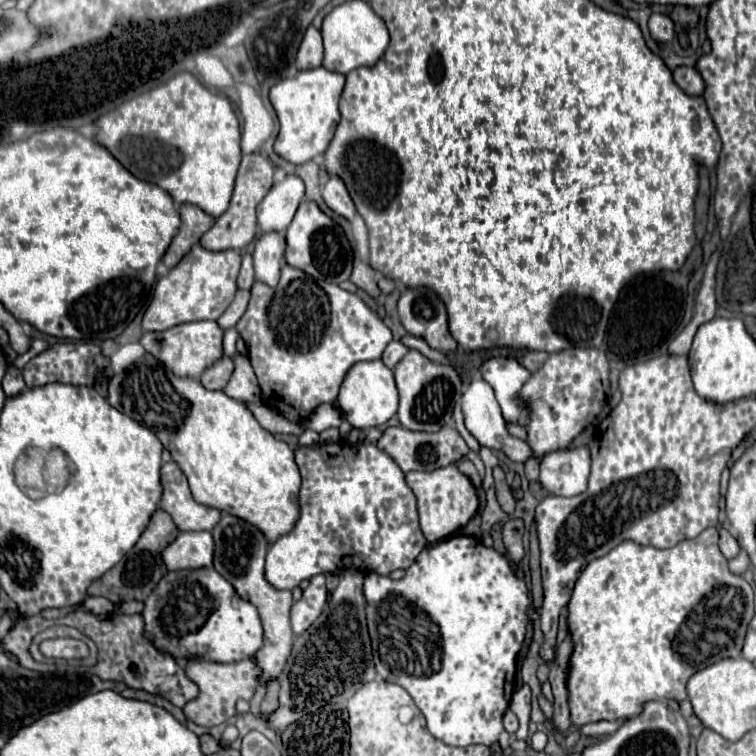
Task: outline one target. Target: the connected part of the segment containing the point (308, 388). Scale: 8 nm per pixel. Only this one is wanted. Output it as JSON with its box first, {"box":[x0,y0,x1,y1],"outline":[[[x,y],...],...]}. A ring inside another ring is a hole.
{"box":[236,264,392,422],"outline":[[[288,264],[282,268],[276,288],[254,282],[248,310],[236,324],[236,330],[248,346],[248,356],[262,388],[262,400],[290,422],[304,422],[320,404],[336,404],[340,384],[344,382],[348,370],[356,362],[378,360],[384,352],[384,346],[388,346],[388,342],[392,340],[390,328],[358,296],[342,290],[336,284],[316,280]],[[292,342],[298,344],[296,350],[290,350]],[[304,342],[308,342],[306,348],[302,346]]]}

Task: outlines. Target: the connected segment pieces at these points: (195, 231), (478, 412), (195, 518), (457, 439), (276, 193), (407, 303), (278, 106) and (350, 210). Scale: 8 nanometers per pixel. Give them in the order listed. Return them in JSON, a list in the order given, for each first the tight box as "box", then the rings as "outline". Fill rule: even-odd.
[{"box":[162,206,214,268],"outline":[[[180,206],[180,218],[180,232],[162,258],[168,268],[174,268],[184,258],[184,254],[188,254],[188,250],[200,242],[200,238],[212,228],[214,222],[214,218],[210,214],[204,214],[204,210],[198,206]]]},{"box":[462,378,530,462],"outline":[[[474,378],[468,386],[468,390],[464,392],[462,396],[462,412],[464,412],[464,422],[466,422],[466,428],[468,432],[486,448],[492,448],[492,450],[502,450],[506,452],[506,456],[514,462],[526,462],[530,458],[530,448],[524,440],[518,440],[518,438],[512,438],[506,430],[506,422],[500,414],[500,406],[494,398],[494,390],[492,386],[488,386],[488,382],[484,382],[484,378]]]},{"box":[162,462,220,530],"outline":[[[176,462],[162,464],[162,508],[172,516],[178,530],[212,530],[220,522],[220,510],[198,504],[192,498],[188,480]]]},{"box":[378,426,468,470],"outline":[[[402,426],[398,428],[386,428],[382,438],[378,440],[378,446],[404,470],[436,470],[448,464],[454,464],[456,460],[462,460],[468,454],[468,444],[464,442],[464,438],[452,428],[452,426],[444,426],[442,430],[430,434],[430,432],[412,432],[406,430]]]},{"box":[256,176,304,232],"outline":[[[286,176],[286,180],[274,184],[256,210],[262,232],[272,232],[272,230],[286,232],[302,200],[304,200],[302,178]]]},{"box":[398,288,456,350],"outline":[[[406,288],[398,300],[398,316],[406,332],[424,338],[430,348],[456,350],[456,340],[448,330],[446,306],[430,288]]]},{"box":[270,66,346,164],"outline":[[[324,66],[298,72],[294,78],[280,80],[270,88],[270,102],[280,120],[280,132],[274,144],[276,154],[292,164],[304,164],[318,154],[324,154],[336,126],[340,122],[338,100],[344,90],[346,76],[326,70]]]},{"box":[322,176,356,220],"outline":[[[330,176],[330,180],[326,182],[324,190],[322,190],[322,198],[326,200],[326,204],[340,216],[352,220],[354,214],[356,214],[356,206],[344,186],[344,180],[342,178],[336,178],[336,176]]]}]

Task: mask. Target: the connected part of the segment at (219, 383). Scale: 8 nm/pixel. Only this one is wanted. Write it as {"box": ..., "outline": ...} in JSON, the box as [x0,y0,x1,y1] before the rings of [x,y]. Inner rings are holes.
{"box":[200,356,234,390],"outline":[[[224,356],[214,366],[204,370],[200,382],[208,390],[223,390],[232,376],[232,370],[234,370],[234,360],[230,356]]]}

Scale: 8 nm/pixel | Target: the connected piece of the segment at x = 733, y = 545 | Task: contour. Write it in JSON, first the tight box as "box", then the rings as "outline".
{"box":[720,530,740,560],"outline":[[[720,530],[720,550],[722,550],[722,554],[730,560],[730,558],[734,558],[736,554],[738,554],[738,550],[740,550],[740,546],[738,546],[738,542],[736,542],[736,538],[732,538],[730,536],[730,532],[728,530]]]}

